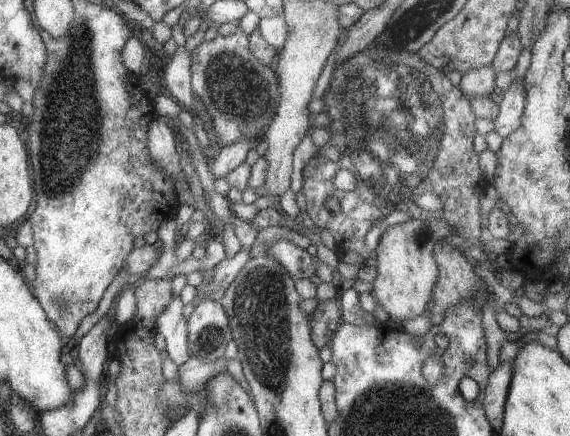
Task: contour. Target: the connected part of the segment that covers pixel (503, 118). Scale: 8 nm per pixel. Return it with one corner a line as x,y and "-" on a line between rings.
516,78
502,94
503,99
498,104
498,115
492,120
494,131
502,139
519,126
525,100
523,88
522,78

